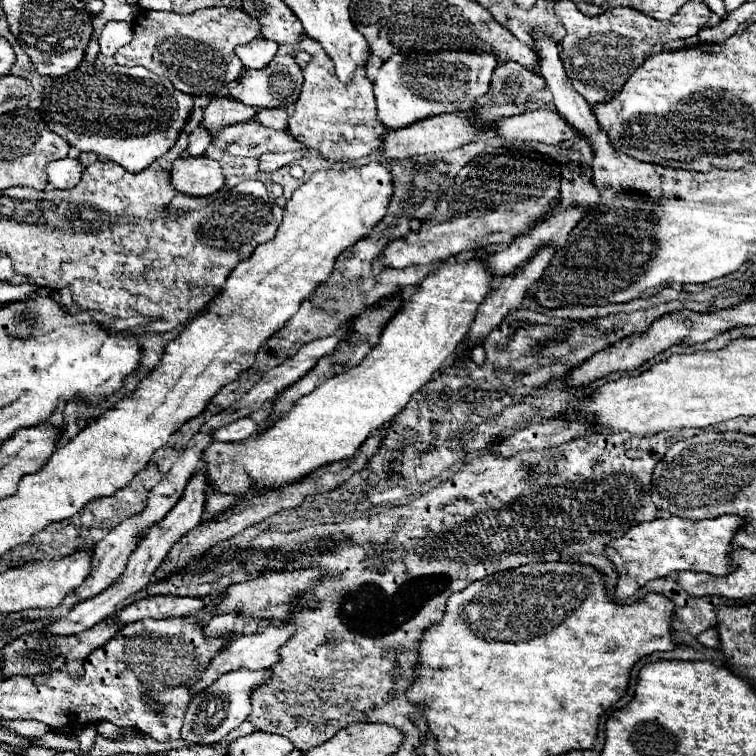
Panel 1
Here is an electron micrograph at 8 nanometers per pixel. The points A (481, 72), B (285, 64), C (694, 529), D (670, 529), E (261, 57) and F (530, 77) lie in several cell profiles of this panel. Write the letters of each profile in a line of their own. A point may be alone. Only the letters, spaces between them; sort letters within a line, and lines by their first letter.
A
B
C D
E
F

